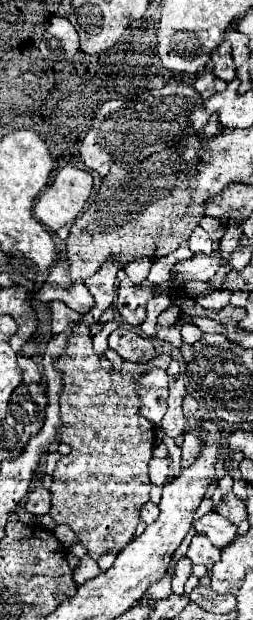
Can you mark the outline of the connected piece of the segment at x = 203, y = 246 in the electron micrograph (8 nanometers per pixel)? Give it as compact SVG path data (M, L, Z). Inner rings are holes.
M197 226L195 230L193 230L193 234L191 234L191 238L189 238L189 248L193 250L193 252L203 252L203 254L211 254L211 248L213 246L213 242L211 242L211 238L209 238L209 234L201 228L201 226Z

